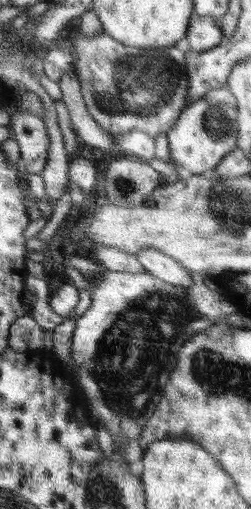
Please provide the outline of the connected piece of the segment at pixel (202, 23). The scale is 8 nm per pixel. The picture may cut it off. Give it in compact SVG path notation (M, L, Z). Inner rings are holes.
M192 16L186 36L192 52L206 52L222 40L222 28L212 16Z

